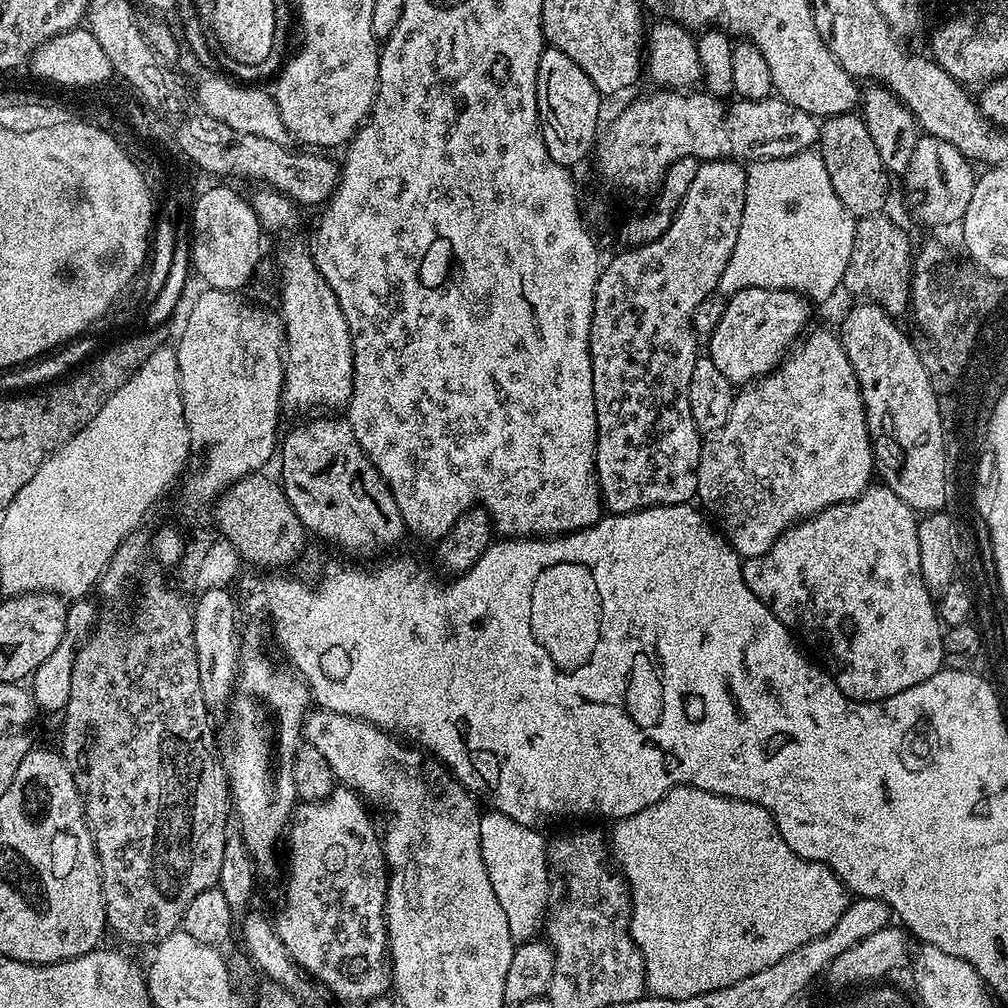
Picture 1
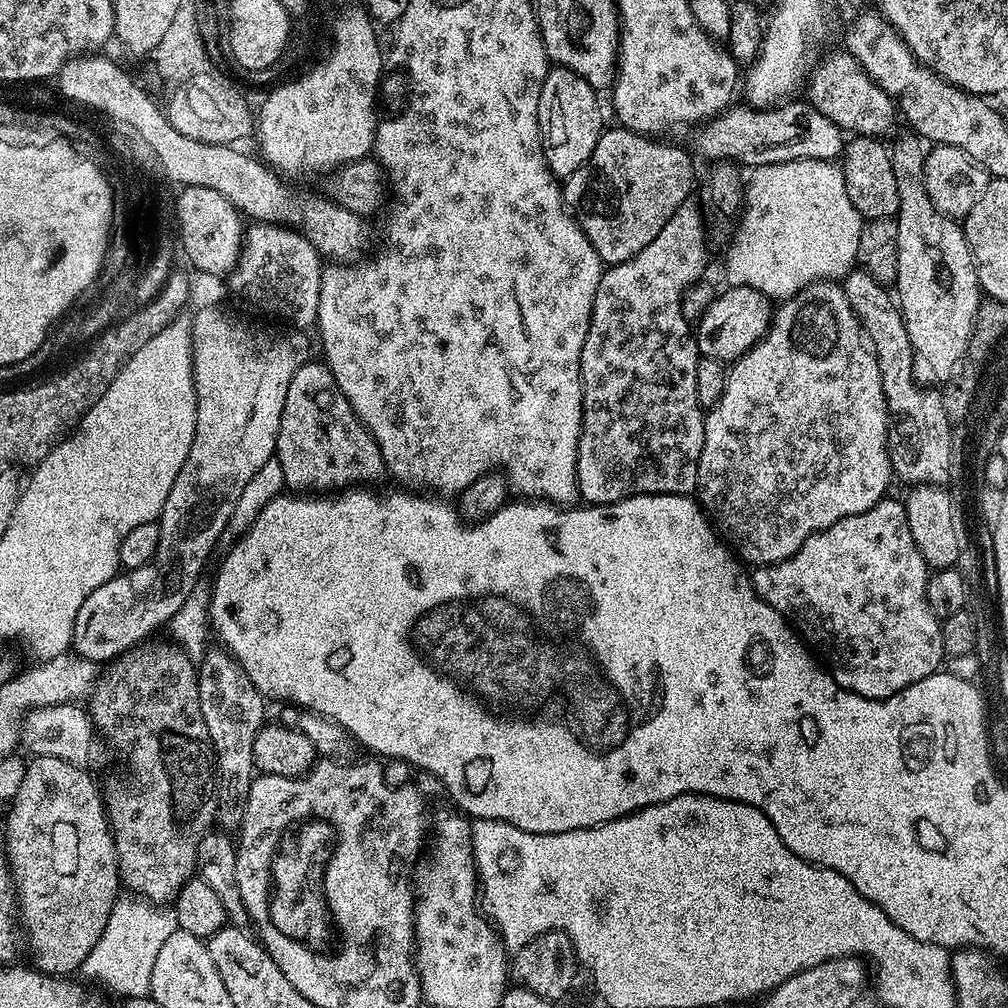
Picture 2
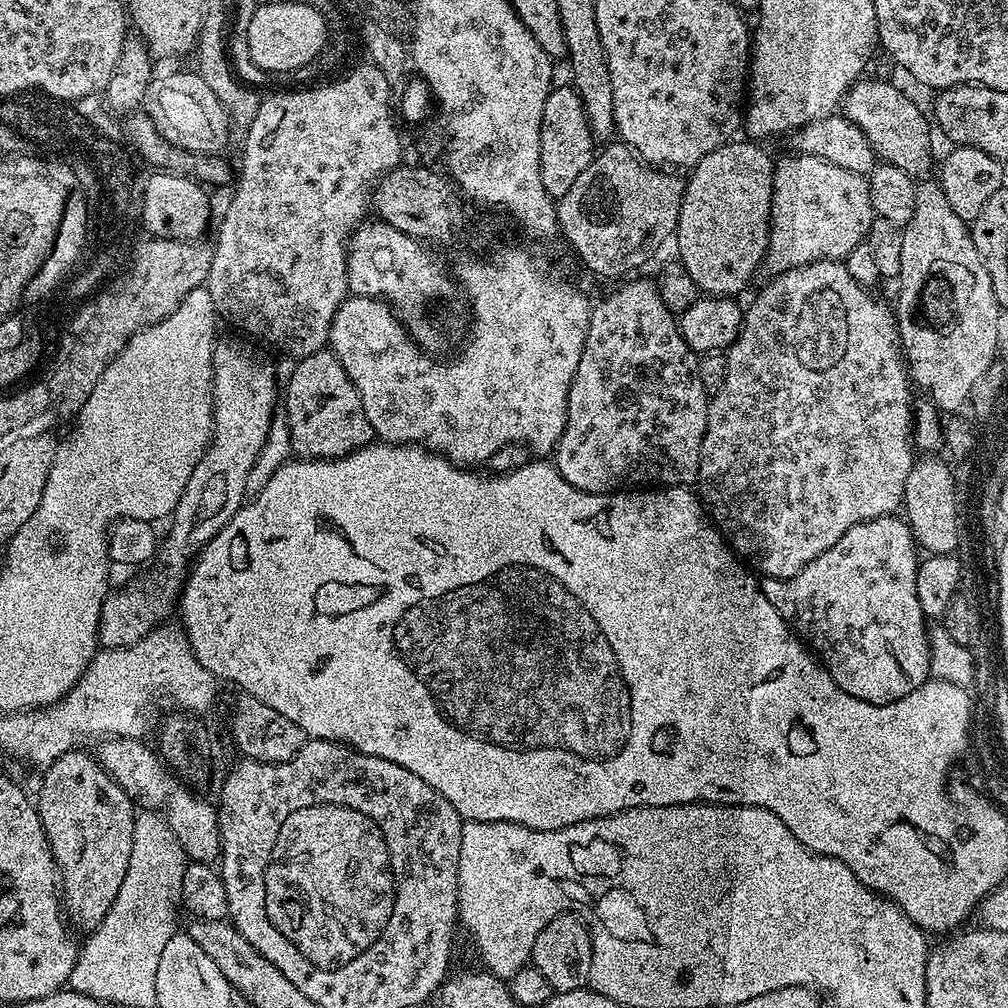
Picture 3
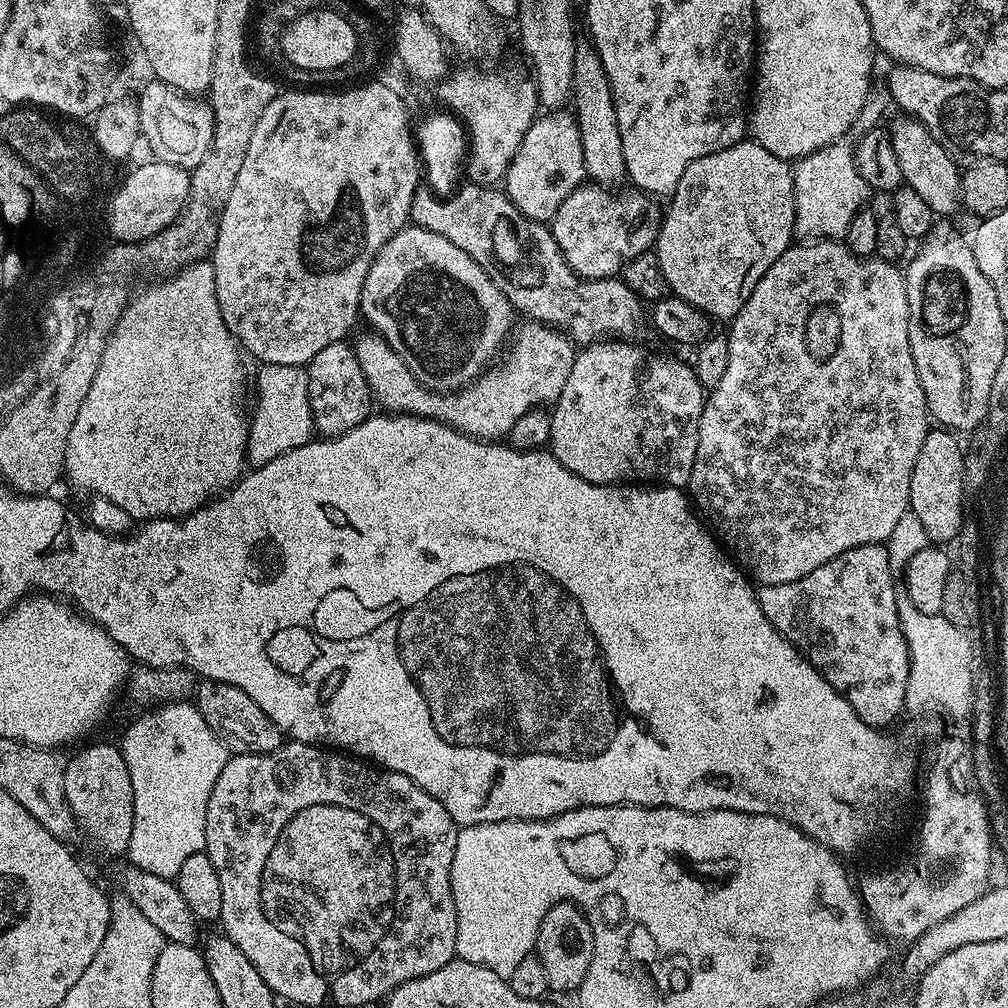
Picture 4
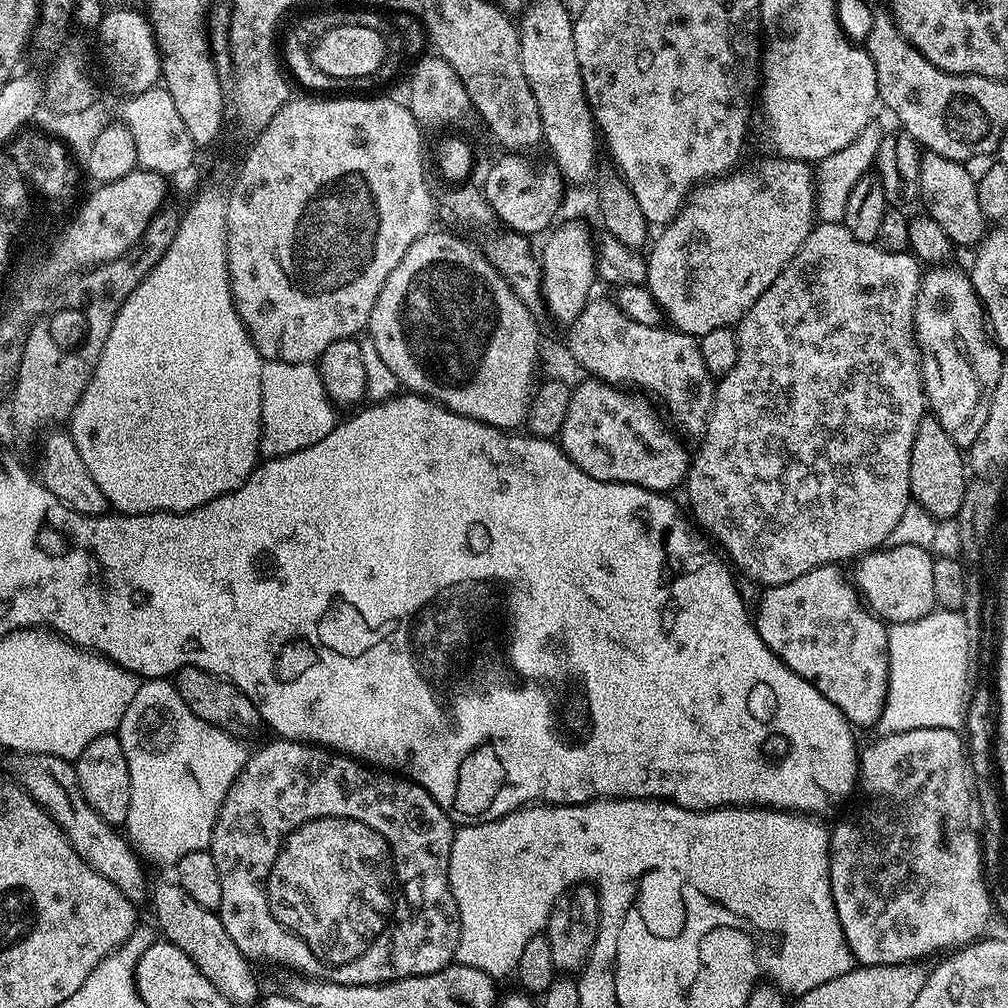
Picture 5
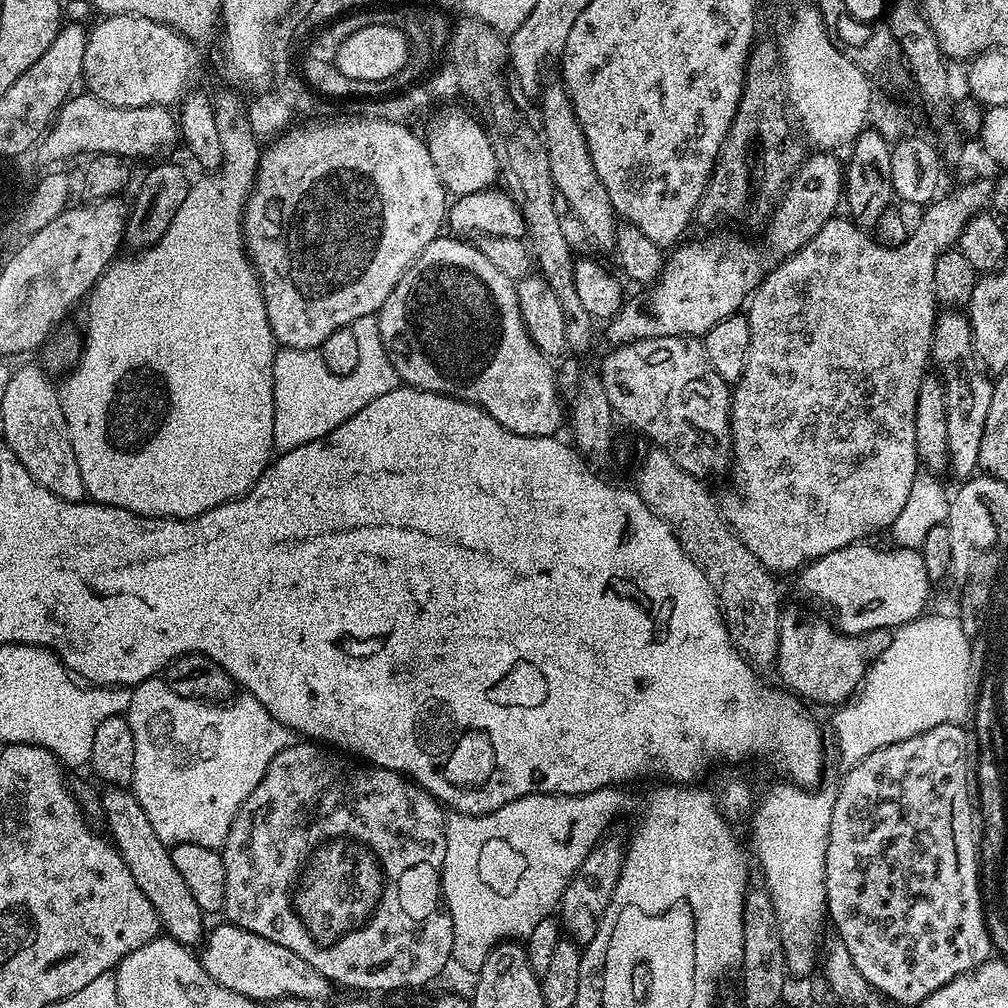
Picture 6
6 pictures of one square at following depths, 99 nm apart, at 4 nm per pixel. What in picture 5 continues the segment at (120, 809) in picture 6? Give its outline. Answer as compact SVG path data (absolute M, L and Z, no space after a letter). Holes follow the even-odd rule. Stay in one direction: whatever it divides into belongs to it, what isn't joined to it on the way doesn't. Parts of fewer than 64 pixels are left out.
M169 882L169 884L156 884L153 883L150 888L150 905L152 904L152 912L156 915L155 927L158 929L160 927L160 932L167 943L178 946L186 954L186 958L190 958L190 962L194 962L194 966L198 966L198 970L202 970L202 974L206 974L206 978L210 978L210 982L220 991L220 993L228 999L233 1006L240 1006L240 1004L252 1004L261 999L262 991L260 992L260 984L256 981L256 976L252 973L252 968L248 965L249 957L242 950L238 950L238 946L234 942L234 938L230 938L230 934L226 934L226 926L222 926L219 915L213 909L207 908L206 906L198 906L198 902L194 902L194 898L190 898L190 894L186 894L186 890L182 890L179 884L175 882Z

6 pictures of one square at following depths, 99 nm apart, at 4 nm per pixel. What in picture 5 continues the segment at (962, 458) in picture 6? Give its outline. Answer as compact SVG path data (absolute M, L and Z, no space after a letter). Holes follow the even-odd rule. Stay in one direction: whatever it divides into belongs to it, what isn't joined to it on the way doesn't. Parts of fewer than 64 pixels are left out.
M932 266L921 275L920 293L914 306L914 326L916 345L920 347L920 377L924 379L924 395L931 415L942 422L942 430L962 450L971 448L974 438L978 438L986 418L990 414L990 402L1000 377L1001 349L997 348L986 323L984 305L972 285L971 275L952 266Z

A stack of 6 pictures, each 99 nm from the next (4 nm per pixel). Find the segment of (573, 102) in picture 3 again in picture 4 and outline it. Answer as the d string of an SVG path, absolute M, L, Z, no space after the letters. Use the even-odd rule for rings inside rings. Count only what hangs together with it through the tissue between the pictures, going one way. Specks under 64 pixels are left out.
M552 110L547 114L537 115L532 121L530 130L526 130L526 138L522 138L522 146L514 154L508 172L502 181L503 191L526 214L526 218L541 222L551 221L562 202L574 193L574 190L585 183L584 163L582 162L582 138L578 134L575 115L568 110Z

